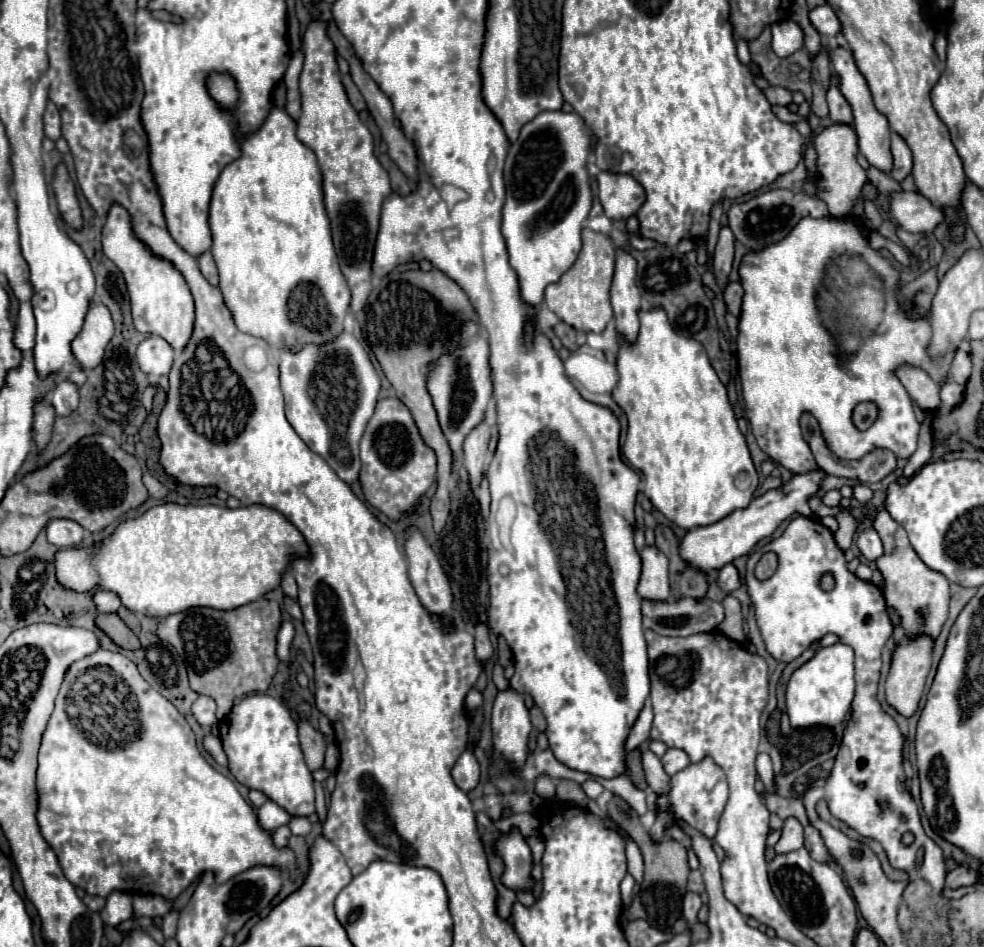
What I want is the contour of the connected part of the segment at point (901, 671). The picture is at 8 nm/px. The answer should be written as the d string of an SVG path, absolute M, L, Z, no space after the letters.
M920 636L914 640L902 640L898 648L894 650L894 660L886 680L886 702L904 718L910 718L918 710L918 702L920 702L924 682L930 670L930 662L932 662L932 646L934 642L930 638Z

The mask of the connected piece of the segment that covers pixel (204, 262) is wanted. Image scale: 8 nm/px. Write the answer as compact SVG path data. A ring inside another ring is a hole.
M204 252L202 256L198 256L198 264L200 264L200 270L204 274L204 278L216 286L218 284L218 272L216 272L216 264L214 264L214 258L210 252Z

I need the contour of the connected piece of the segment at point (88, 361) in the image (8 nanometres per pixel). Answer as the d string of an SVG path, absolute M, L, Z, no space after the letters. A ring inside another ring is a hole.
M92 300L84 318L84 328L72 342L72 352L84 370L92 370L102 362L112 336L114 322L110 310L100 300Z

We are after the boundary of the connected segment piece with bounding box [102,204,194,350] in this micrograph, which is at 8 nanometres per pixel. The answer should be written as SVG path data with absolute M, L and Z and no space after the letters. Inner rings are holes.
M114 204L106 216L102 230L102 248L124 276L134 328L138 332L150 332L164 338L174 350L184 350L194 330L194 300L190 288L184 276L170 262L156 258L140 240L136 240L128 212L118 204Z

